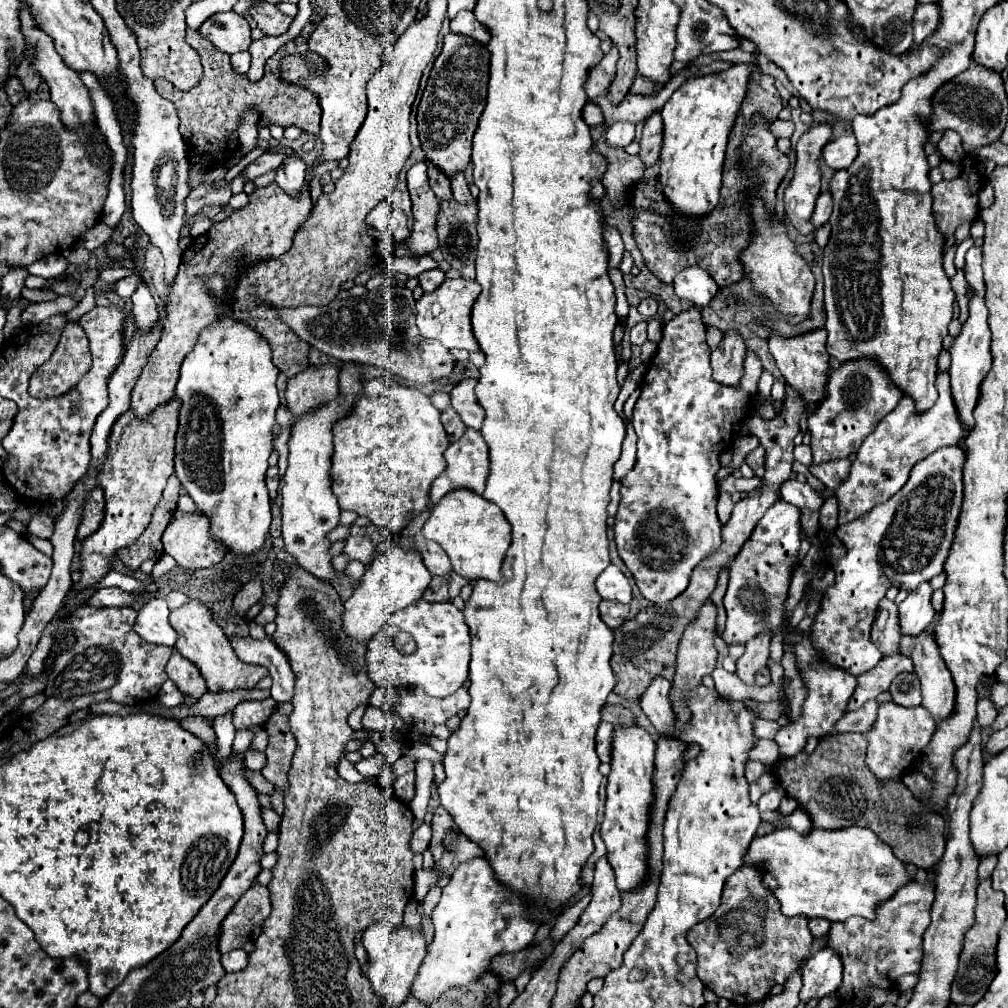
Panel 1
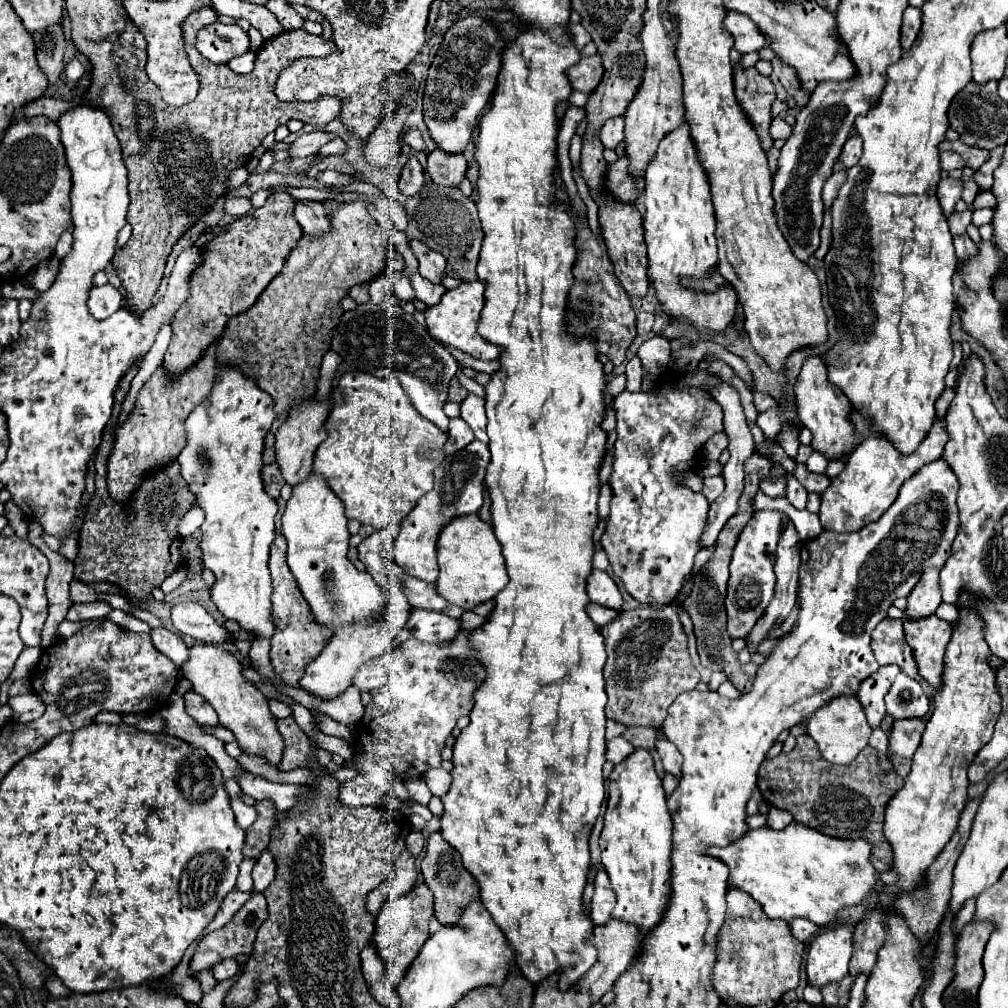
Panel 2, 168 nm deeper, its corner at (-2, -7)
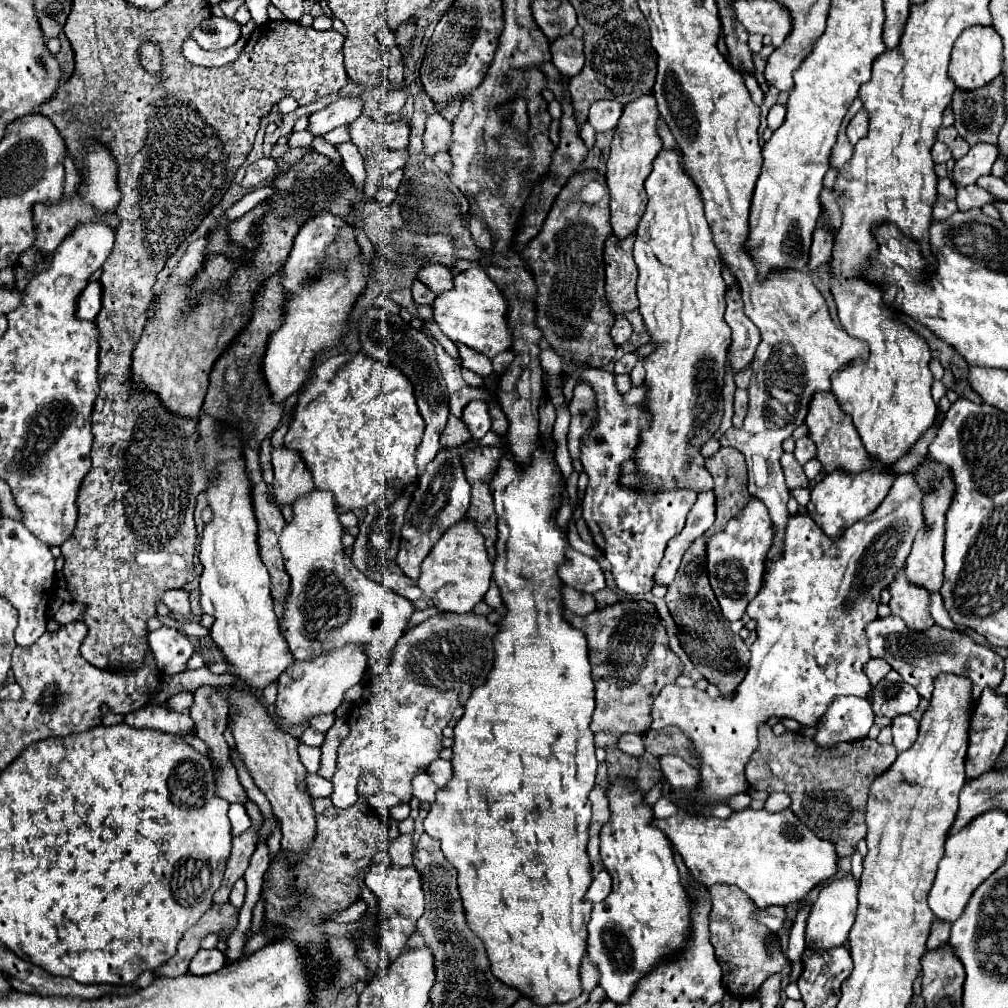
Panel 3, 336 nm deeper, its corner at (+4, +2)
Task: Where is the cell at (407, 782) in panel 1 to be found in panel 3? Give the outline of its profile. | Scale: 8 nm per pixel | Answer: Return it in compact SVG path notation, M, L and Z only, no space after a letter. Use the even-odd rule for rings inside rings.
M421 772L413 778L413 794L421 802L433 804L435 802L435 792L437 792L437 786L435 786L435 782L431 782L431 778L425 772Z

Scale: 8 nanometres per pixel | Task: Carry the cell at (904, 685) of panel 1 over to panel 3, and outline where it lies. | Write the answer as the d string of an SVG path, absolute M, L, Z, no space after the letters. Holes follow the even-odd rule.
M891 670L873 690L871 690L871 708L875 716L895 718L899 714L911 714L919 706L919 694L915 688Z

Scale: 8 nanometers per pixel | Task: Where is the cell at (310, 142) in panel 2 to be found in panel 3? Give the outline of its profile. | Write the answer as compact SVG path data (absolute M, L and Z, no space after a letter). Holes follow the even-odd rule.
M359 96L337 98L329 106L325 106L323 110L311 114L309 132L319 136L319 134L327 134L333 128L339 128L343 124L351 124L353 120L357 120L361 110L363 110L363 100Z

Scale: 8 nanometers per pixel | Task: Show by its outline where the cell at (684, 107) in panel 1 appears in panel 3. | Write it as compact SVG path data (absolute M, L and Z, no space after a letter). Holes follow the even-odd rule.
M661 150L657 154L657 158L653 160L653 170L649 174L649 178L645 180L645 190L647 190L647 210L639 222L639 230L637 230L637 238L635 238L635 248L633 248L633 256L635 256L635 264L639 270L639 278L637 278L637 296L639 296L639 312L643 316L647 334L651 336L651 344L655 344L655 350L645 356L643 366L645 366L645 378L643 378L643 386L645 386L645 400L643 400L643 410L647 410L647 414L651 414L651 426L647 430L643 430L641 434L641 442L635 448L633 454L633 462L637 466L637 476L641 478L641 484L635 484L633 490L635 492L663 492L663 490L671 490L671 488L689 488L695 490L697 494L703 490L711 490L713 488L713 478L705 468L705 458L701 454L701 446L719 430L721 426L721 418L723 418L723 376L725 376L725 358L727 358L727 348L731 344L731 330L723 320L723 312L725 312L725 288L727 284L721 278L721 256L719 250L713 244L711 238L711 230L709 224L705 220L703 214L703 200L701 194L695 186L695 182L681 170L679 166L679 154L673 150Z

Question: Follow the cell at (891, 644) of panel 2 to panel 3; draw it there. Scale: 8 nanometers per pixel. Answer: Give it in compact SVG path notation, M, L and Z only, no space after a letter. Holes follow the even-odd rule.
M893 614L887 618L877 618L867 624L869 650L873 658L883 658L891 664L893 670L901 674L905 682L915 686L917 694L925 700L931 698L933 680L939 674L959 674L963 678L971 678L971 696L977 700L985 686L997 688L1005 676L1005 660L995 654L991 648L977 644L963 630L947 630L939 624L933 624L923 634L915 634L915 630L907 630L907 624Z

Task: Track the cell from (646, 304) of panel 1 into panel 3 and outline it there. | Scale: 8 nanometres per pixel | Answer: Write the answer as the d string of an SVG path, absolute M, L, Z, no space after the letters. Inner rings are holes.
M617 316L617 318L615 318L615 324L613 324L613 328L611 328L611 338L615 340L615 344L623 346L623 344L629 340L631 332L633 332L633 328L631 328L629 320L627 320L625 316Z

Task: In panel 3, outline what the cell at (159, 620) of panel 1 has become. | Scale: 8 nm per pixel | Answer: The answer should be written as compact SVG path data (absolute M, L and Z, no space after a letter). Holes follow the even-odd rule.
M159 628L149 634L149 648L155 656L157 670L173 676L187 670L187 660L195 652L195 646L175 628Z

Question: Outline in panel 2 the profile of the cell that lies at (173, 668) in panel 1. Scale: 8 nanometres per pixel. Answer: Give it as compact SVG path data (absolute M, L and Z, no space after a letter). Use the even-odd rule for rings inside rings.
M189 689L185 695L185 709L187 713L199 723L199 725L219 725L217 713L213 711L213 707L209 707L209 703L205 703L205 699L201 699L201 695L197 695L193 689Z

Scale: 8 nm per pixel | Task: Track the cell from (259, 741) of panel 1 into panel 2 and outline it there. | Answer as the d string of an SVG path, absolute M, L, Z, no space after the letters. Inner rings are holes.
M193 643L189 647L189 659L185 667L181 667L185 679L191 681L193 689L211 703L217 711L221 725L227 725L243 751L263 755L271 765L277 765L283 753L283 739L275 727L275 719L269 713L265 695L243 677L243 665L237 661L235 655L219 649L219 647L205 647L203 643Z

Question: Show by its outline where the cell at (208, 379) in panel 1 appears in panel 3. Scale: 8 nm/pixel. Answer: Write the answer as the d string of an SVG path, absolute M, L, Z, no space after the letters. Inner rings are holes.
M201 412L199 416L199 436L201 436L201 448L203 448L203 468L207 470L209 478L213 472L217 472L217 476L209 480L209 488L207 488L207 500L209 500L209 506L213 508L213 520L205 526L201 536L201 546L199 546L199 560L203 564L201 608L205 614L215 618L209 638L213 646L223 652L227 664L231 664L227 672L251 688L263 690L265 686L277 682L283 670L287 670L295 660L287 648L283 634L279 632L279 618L275 616L273 598L269 590L269 574L259 558L259 550L255 544L255 514L251 512L251 494L249 494L251 486L247 484L247 476L243 472L239 436L225 428L219 430L219 424L215 424L215 418L209 418L205 412Z

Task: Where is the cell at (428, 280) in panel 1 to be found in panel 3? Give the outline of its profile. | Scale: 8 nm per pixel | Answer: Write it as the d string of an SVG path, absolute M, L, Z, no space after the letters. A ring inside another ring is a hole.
M413 280L411 292L413 292L413 302L415 302L415 304L431 306L431 302L435 300L435 294L433 294L431 290L427 290L427 286L423 286L419 280Z

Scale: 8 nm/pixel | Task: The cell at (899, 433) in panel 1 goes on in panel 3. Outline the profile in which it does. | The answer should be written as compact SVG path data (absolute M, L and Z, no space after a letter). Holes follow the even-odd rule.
M873 462L873 468L869 472L863 472L863 474L843 474L843 472L827 474L821 480L821 484L817 484L811 490L811 500L807 504L807 514L813 518L813 522L819 524L819 528L831 540L837 540L837 538L841 538L841 534L849 526L863 520L865 516L869 516L883 502L883 498L887 496L893 480L895 478L891 478L891 474L887 472L887 466L881 466L879 462Z

